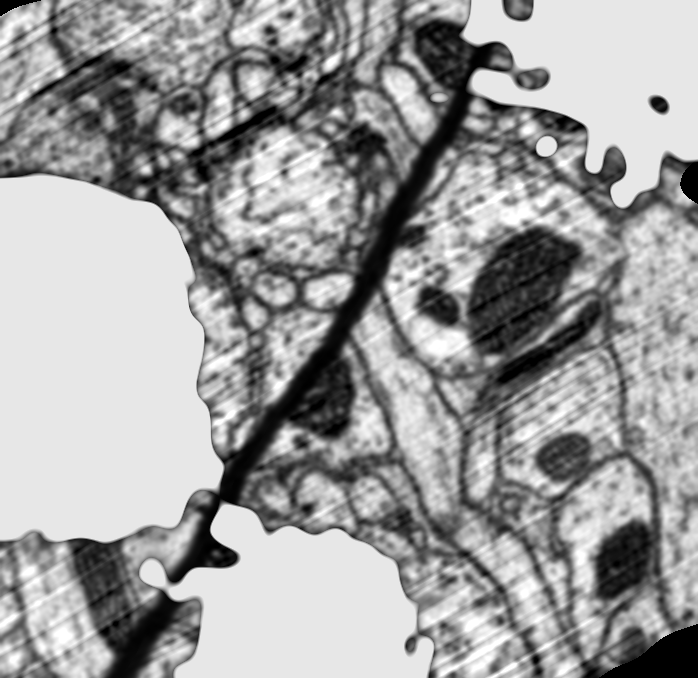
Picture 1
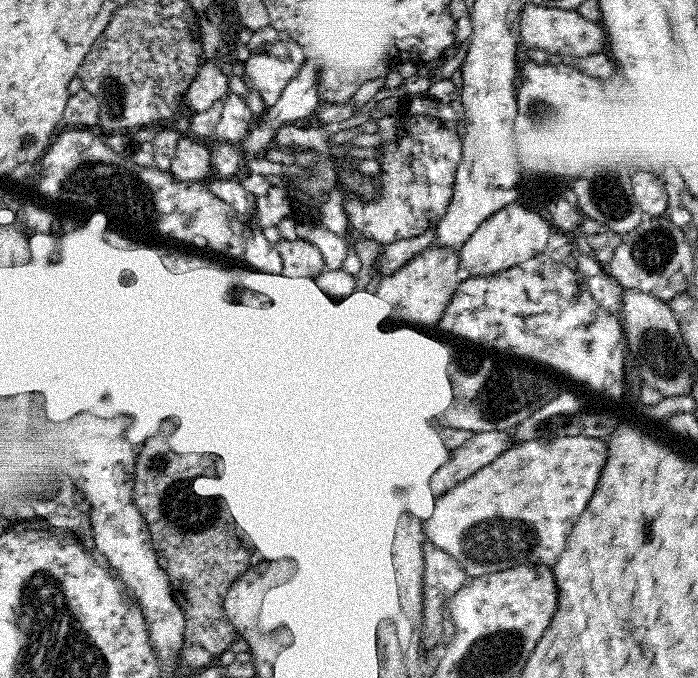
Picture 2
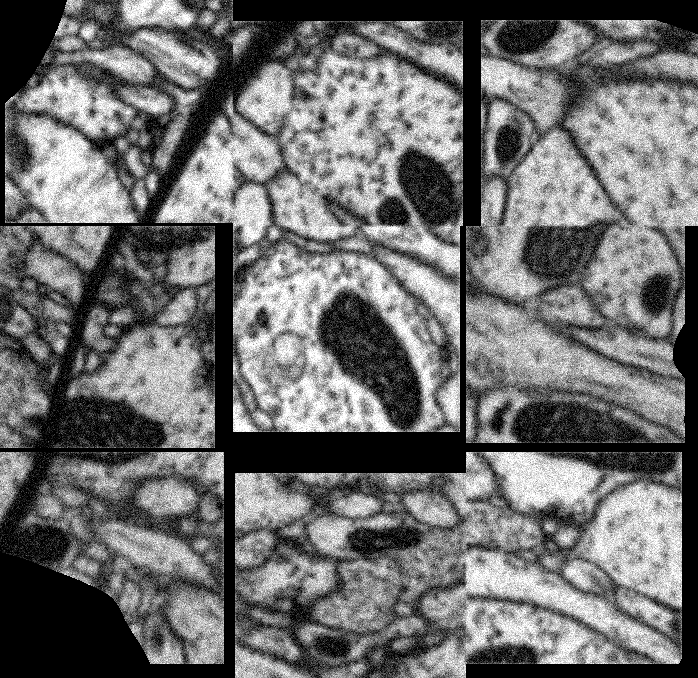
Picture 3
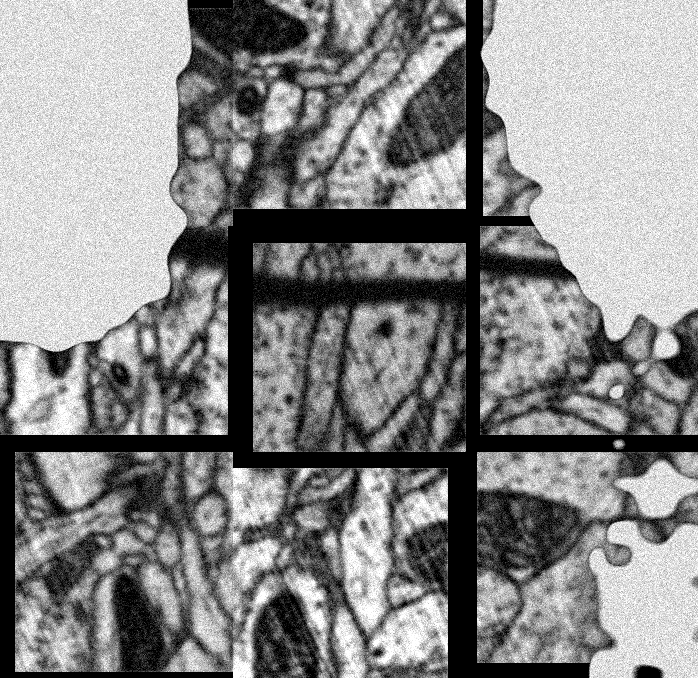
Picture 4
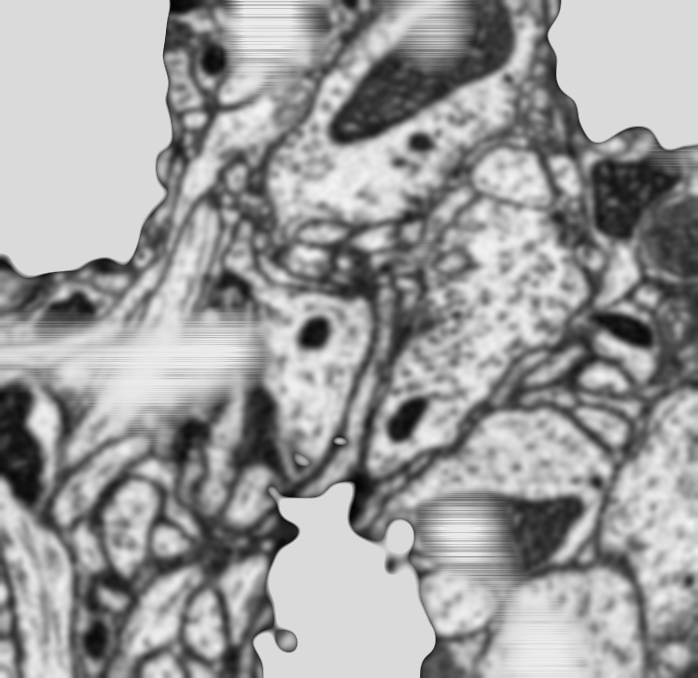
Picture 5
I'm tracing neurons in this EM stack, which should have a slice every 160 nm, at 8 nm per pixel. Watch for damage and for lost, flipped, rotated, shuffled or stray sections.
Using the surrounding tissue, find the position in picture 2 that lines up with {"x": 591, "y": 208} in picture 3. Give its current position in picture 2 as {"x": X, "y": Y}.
{"x": 557, "y": 514}

